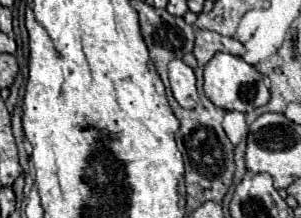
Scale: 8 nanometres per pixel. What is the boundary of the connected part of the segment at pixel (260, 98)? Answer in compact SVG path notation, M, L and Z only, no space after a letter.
M217 52L217 56L213 56L209 64L205 64L203 92L215 106L223 110L237 110L237 112L253 112L255 108L267 104L271 98L265 76L255 66L247 64L243 58L229 56L225 52Z

